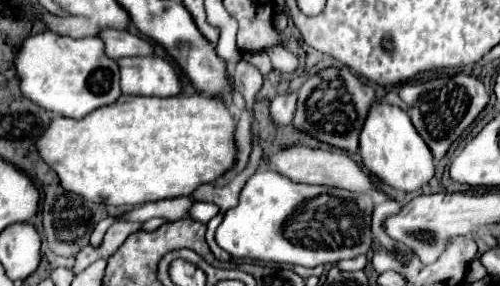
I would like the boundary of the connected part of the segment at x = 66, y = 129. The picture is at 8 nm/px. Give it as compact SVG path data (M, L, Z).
M120 96L116 102L96 108L80 120L56 116L36 140L40 158L58 174L64 190L96 204L140 206L154 200L190 196L200 184L214 182L234 166L234 120L224 98L172 96Z

